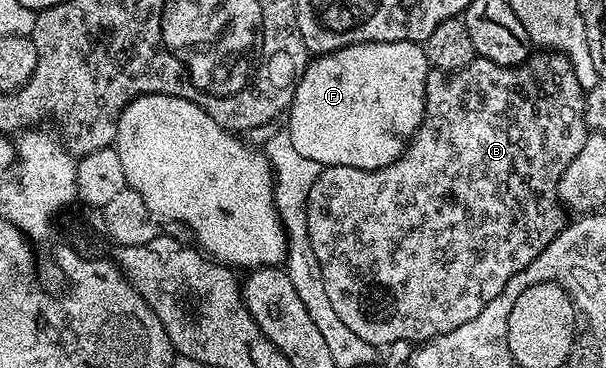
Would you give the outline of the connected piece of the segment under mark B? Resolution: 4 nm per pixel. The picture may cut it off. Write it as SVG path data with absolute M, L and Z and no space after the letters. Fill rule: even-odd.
M536 53L527 63L519 67L503 67L489 59L475 58L470 65L460 71L429 70L426 81L426 101L424 102L424 120L417 129L408 150L396 158L390 165L382 169L354 169L346 165L323 168L310 188L306 201L306 226L309 230L310 245L318 257L325 279L327 296L334 305L338 318L362 340L373 345L387 345L394 341L407 341L419 345L434 341L440 335L450 333L454 329L466 325L466 321L474 321L478 313L519 271L524 271L538 258L542 249L558 237L558 233L566 226L565 208L559 197L559 179L566 167L586 144L590 134L588 122L584 119L584 97L586 92L578 85L578 77L574 77L574 69L565 55L559 53ZM556 75L560 78L560 87L552 87L556 83Z

